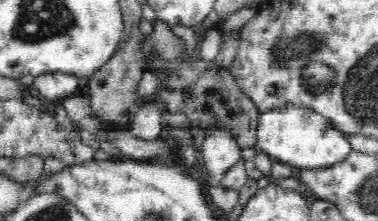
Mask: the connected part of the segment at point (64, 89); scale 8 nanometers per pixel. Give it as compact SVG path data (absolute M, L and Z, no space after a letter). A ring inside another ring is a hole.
M53 73L36 77L34 90L43 100L47 102L59 102L61 99L72 96L74 91L80 87L81 79L67 73Z

